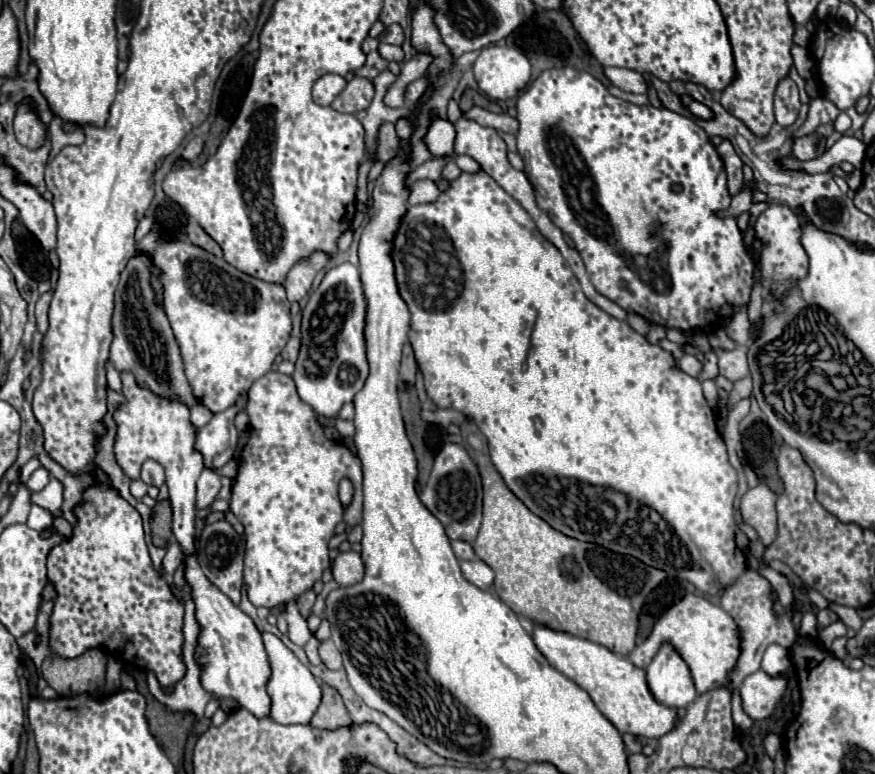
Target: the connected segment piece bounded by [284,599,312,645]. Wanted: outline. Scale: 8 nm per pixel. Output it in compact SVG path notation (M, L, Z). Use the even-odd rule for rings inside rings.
M294 599L286 603L284 617L288 621L288 637L290 637L290 641L296 643L296 645L306 645L308 639L312 637L312 631L308 629L306 619L298 613L298 607L296 607Z

